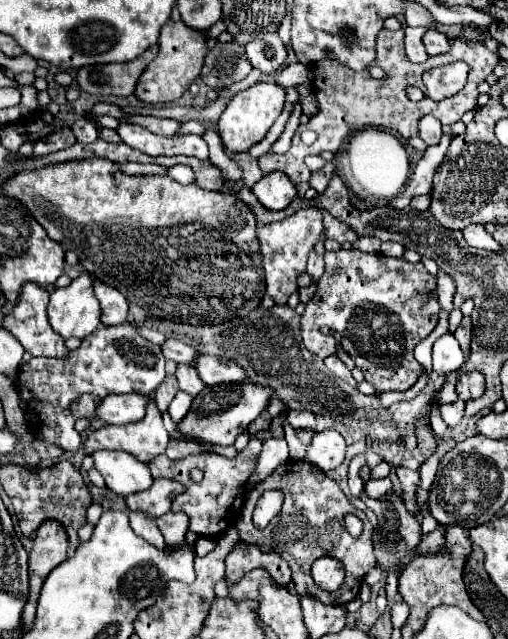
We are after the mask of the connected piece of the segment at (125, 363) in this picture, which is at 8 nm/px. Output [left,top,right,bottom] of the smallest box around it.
[17,322,165,452]

